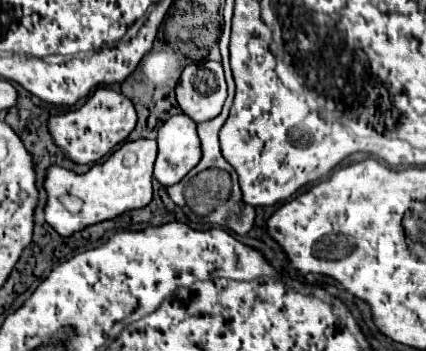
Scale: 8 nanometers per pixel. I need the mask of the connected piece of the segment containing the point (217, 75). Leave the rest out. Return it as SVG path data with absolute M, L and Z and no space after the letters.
M200 61L186 65L176 85L176 101L196 123L214 119L226 101L226 81L222 63Z

